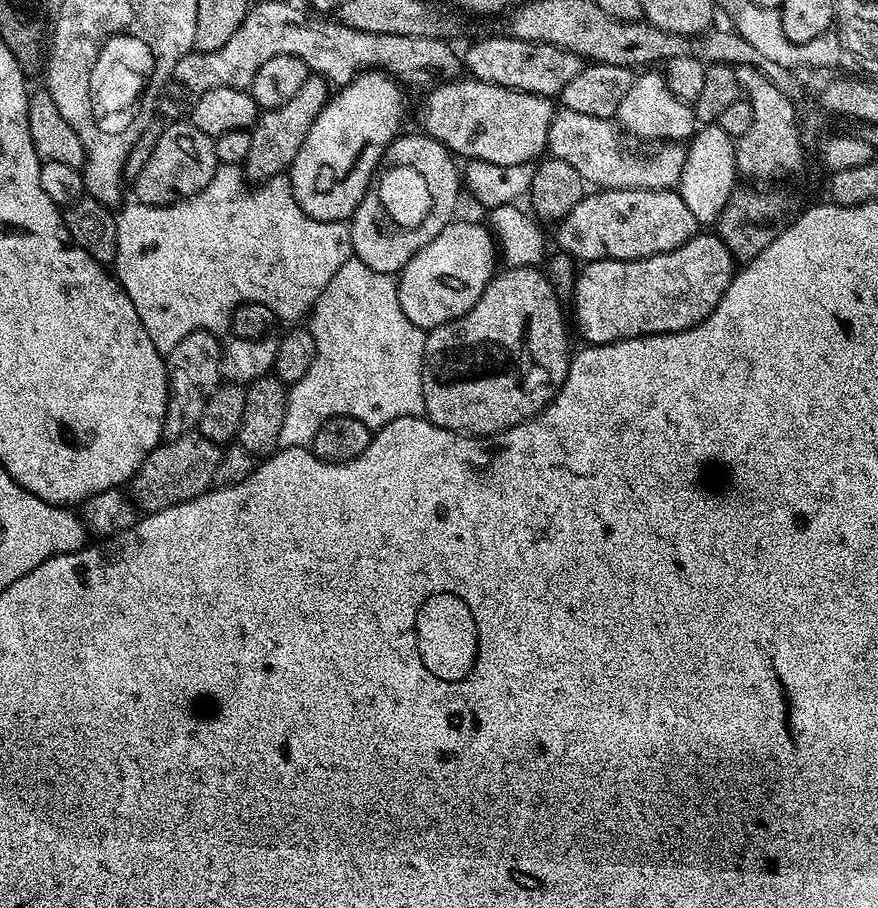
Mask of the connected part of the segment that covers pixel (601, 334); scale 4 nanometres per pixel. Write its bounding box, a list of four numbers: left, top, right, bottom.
[574,234,738,345]

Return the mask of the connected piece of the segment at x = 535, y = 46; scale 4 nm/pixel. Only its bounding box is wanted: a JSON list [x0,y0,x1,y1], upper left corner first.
[466,34,586,98]

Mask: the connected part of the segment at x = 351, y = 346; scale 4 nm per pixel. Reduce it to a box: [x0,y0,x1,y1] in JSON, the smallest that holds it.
[281,260,425,448]

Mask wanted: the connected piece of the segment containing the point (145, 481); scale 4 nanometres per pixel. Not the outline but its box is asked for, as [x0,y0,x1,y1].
[130,430,222,513]

